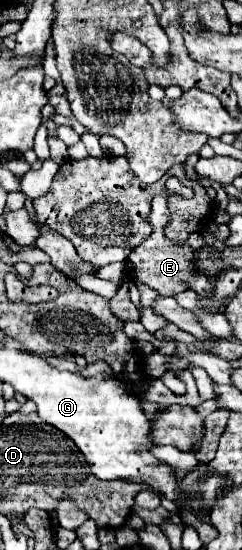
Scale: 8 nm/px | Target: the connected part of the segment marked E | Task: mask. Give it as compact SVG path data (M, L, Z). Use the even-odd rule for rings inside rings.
M155 232L151 234L149 240L141 242L127 258L127 278L133 282L141 282L153 290L157 290L161 296L175 296L183 290L195 290L197 294L209 292L211 294L211 282L209 278L195 266L195 252L205 246L201 234L191 234L185 244L171 242L171 240L161 240L161 234ZM133 274L133 278L131 278Z

